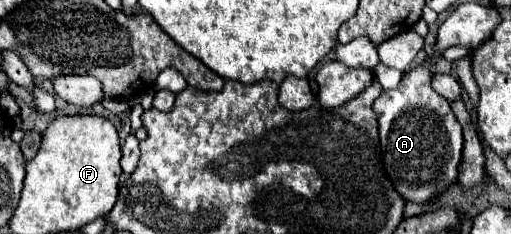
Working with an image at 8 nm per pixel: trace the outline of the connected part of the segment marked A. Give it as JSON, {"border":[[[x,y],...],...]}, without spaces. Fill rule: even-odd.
{"border":[[[428,65],[414,67],[412,71],[402,75],[402,81],[396,89],[384,91],[374,101],[374,111],[378,115],[378,125],[380,125],[380,145],[382,145],[384,167],[396,191],[406,201],[416,201],[416,203],[426,203],[436,193],[444,193],[456,181],[458,165],[462,161],[462,145],[464,145],[462,127],[456,123],[450,103],[430,87],[430,81],[432,81],[432,71],[428,69]]]}

